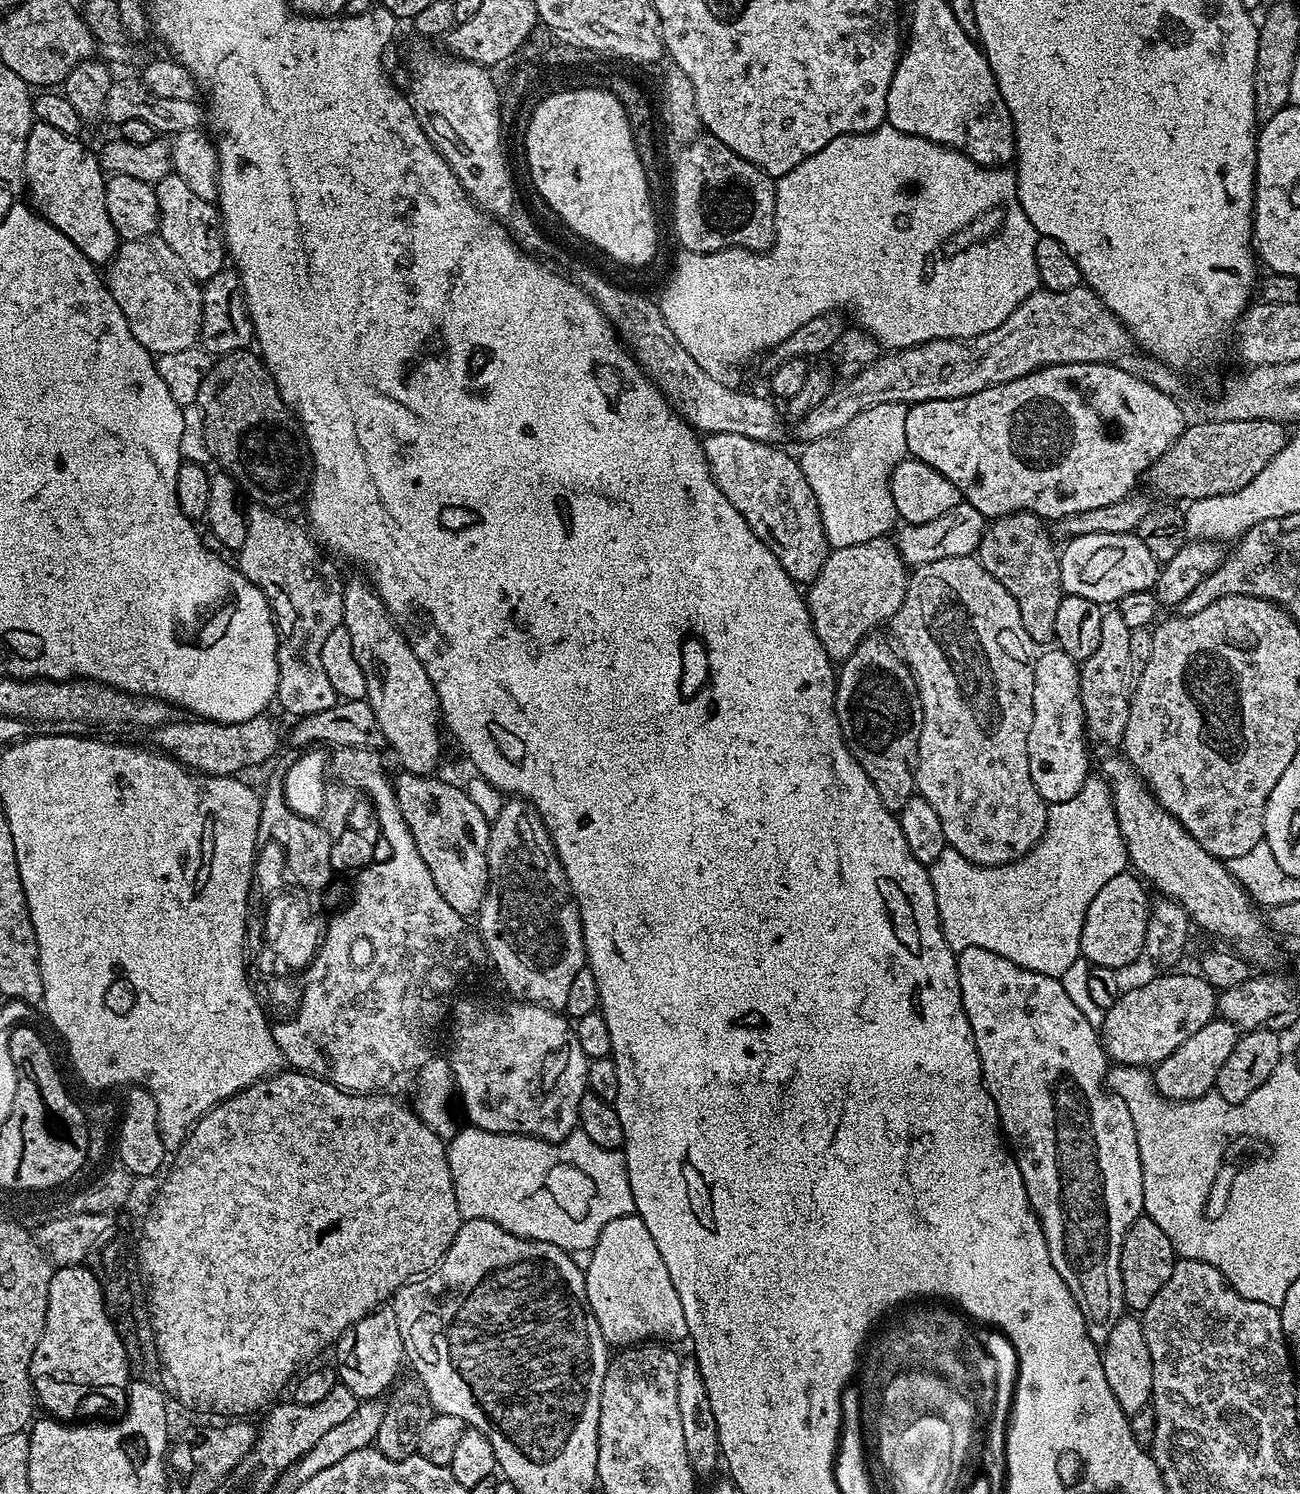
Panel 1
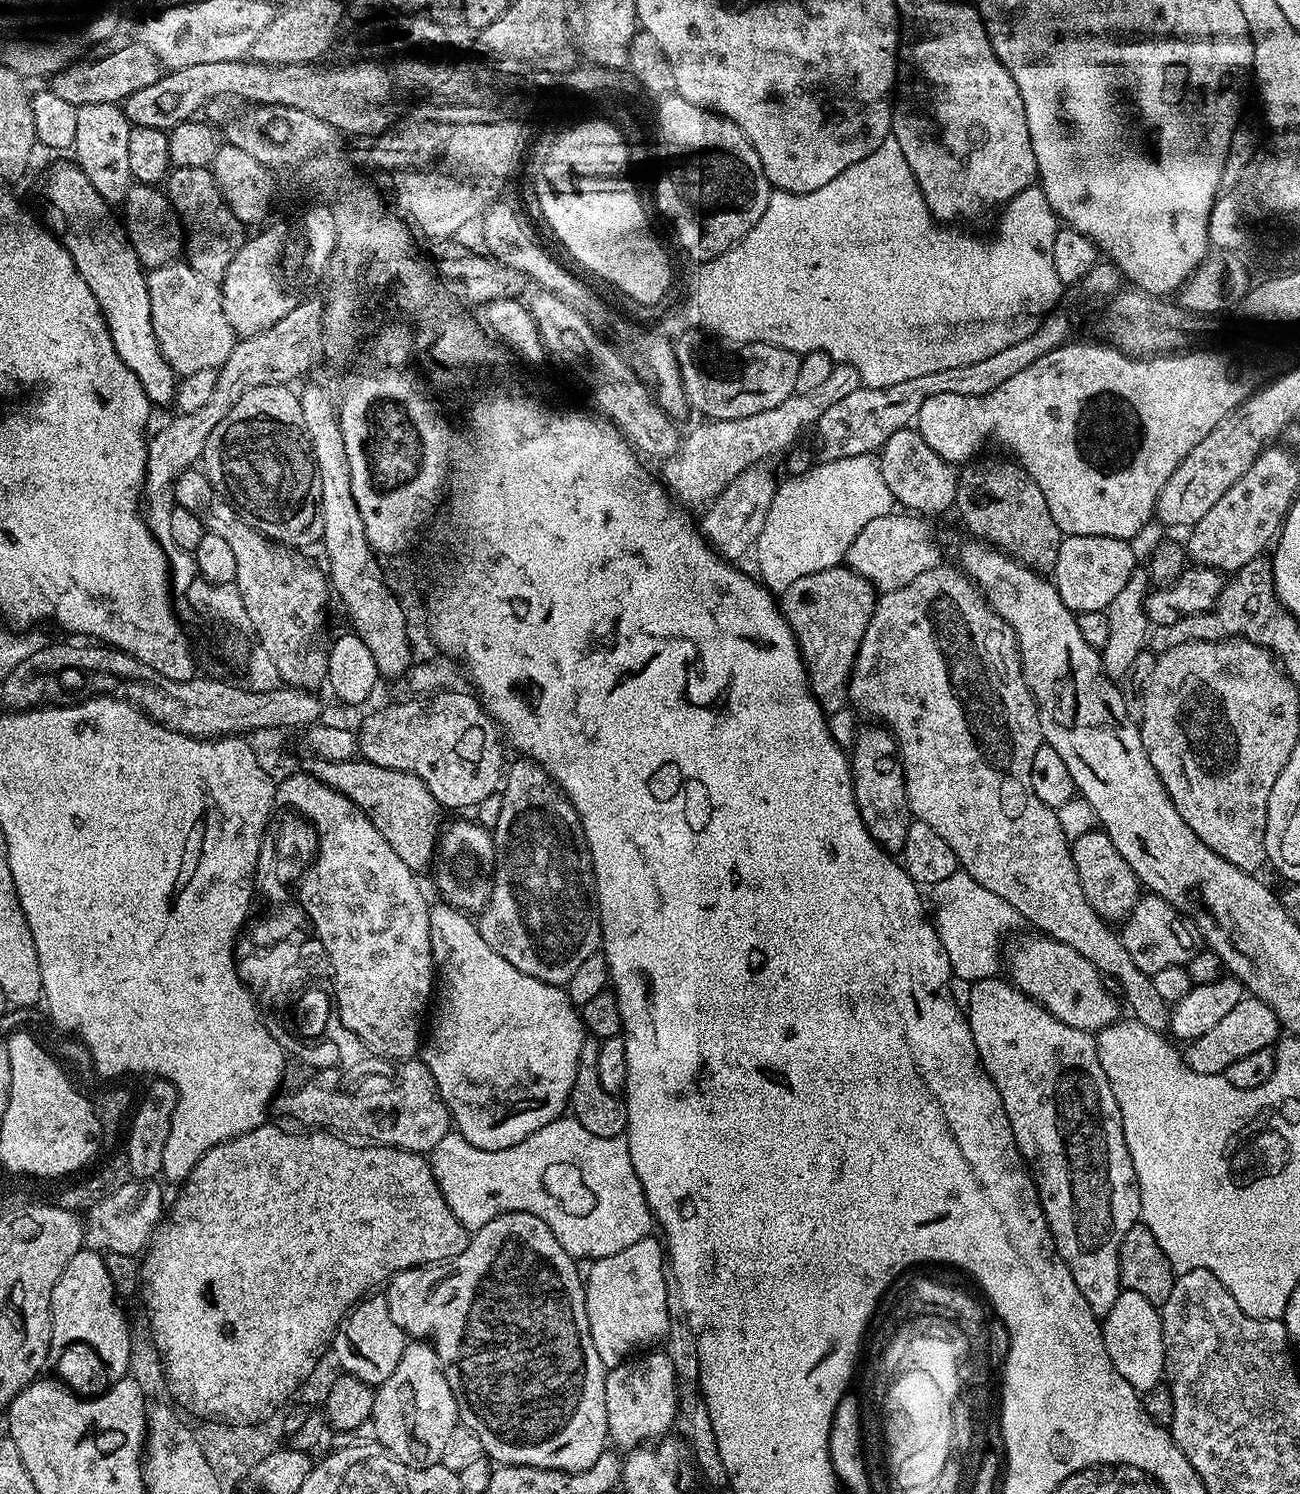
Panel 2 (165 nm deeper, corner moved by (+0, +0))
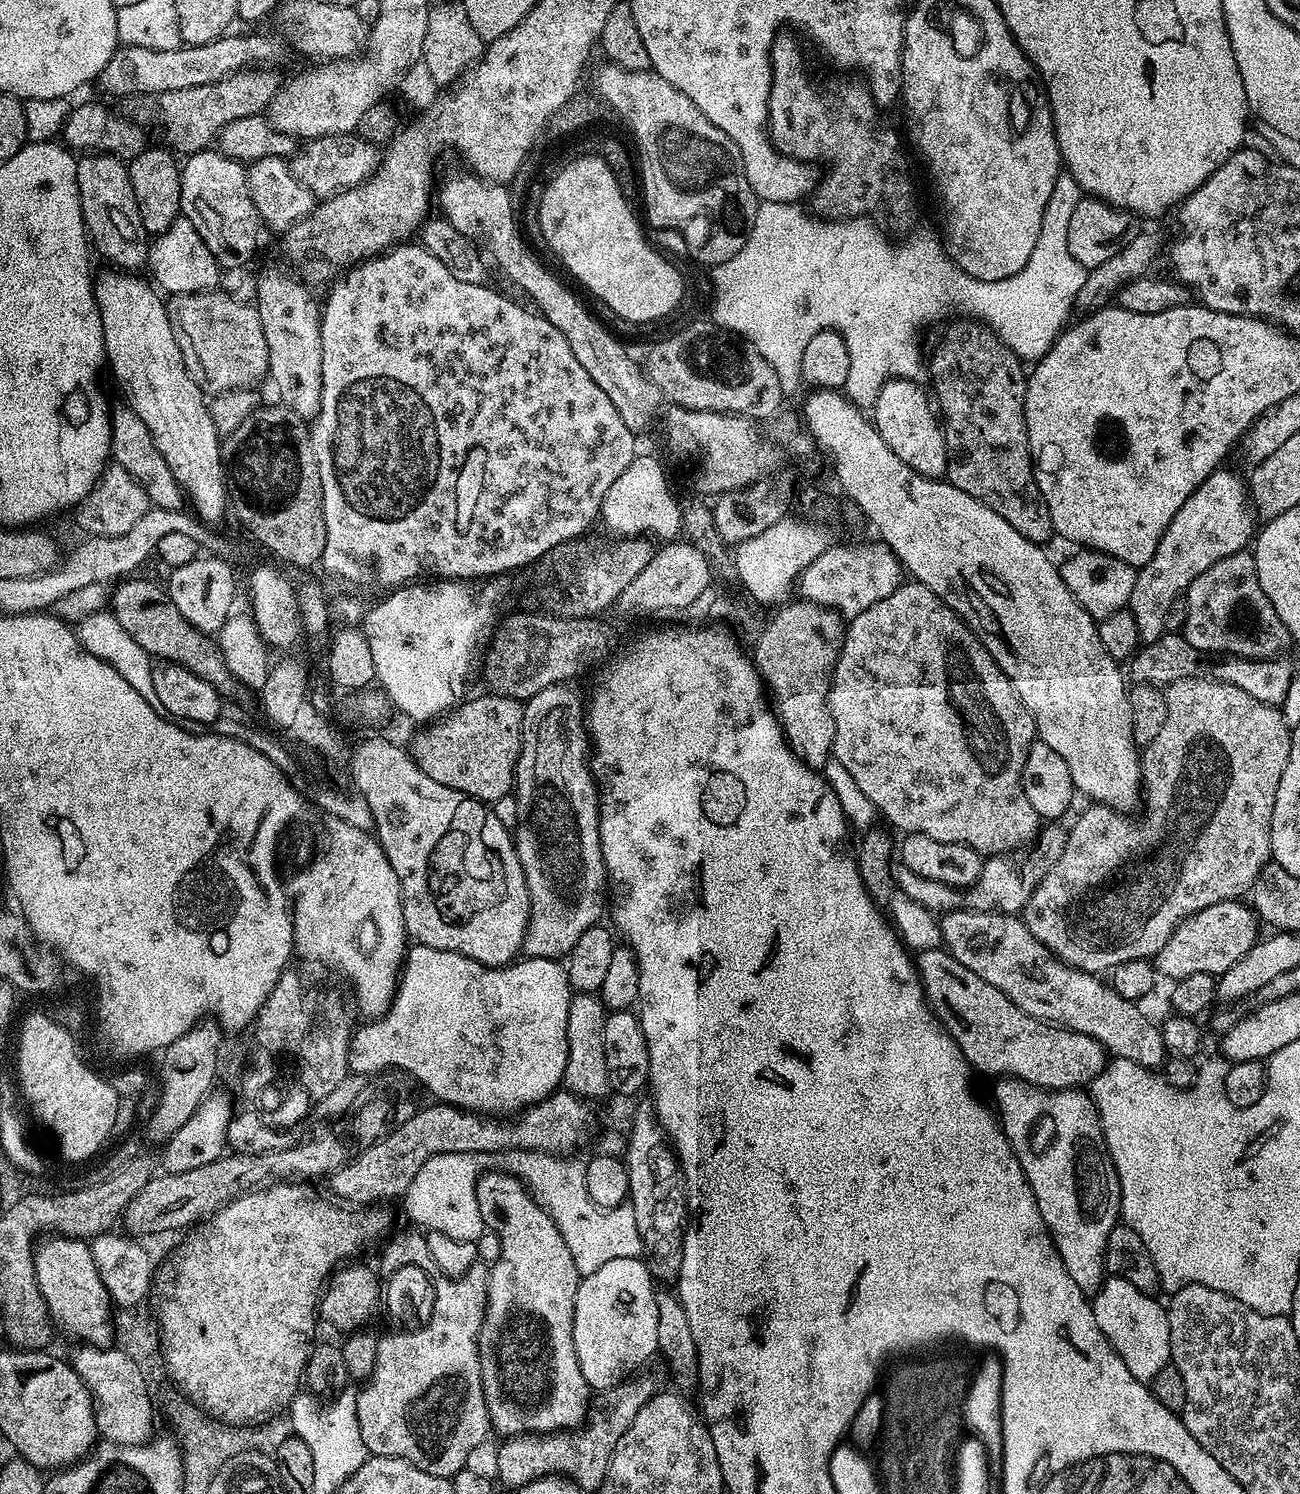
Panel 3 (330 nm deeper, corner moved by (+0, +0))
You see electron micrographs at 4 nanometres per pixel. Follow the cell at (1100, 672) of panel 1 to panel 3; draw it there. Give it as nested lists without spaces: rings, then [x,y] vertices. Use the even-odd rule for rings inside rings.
[[[1220,471],[1205,476],[1190,498],[1182,502],[1170,526],[1166,526],[1158,542],[1158,550],[1154,550],[1154,558],[1150,558],[1150,562],[1136,573],[1127,611],[1132,613],[1144,644],[1153,644],[1164,635],[1166,612],[1172,600],[1187,590],[1194,578],[1198,578],[1214,562],[1245,551],[1253,539],[1254,512],[1246,499],[1245,481],[1243,484],[1234,473]]]

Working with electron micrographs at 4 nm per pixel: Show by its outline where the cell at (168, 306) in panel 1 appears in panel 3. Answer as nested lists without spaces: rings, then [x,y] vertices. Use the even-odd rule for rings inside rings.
[[[209,290],[206,292],[178,292],[169,295],[166,300],[168,309],[168,317],[170,318],[170,326],[174,338],[178,342],[178,346],[182,350],[182,358],[184,359],[184,368],[188,371],[189,376],[194,378],[194,382],[199,384],[208,394],[223,394],[229,390],[248,390],[251,384],[256,384],[260,379],[265,379],[268,370],[268,343],[264,337],[262,330],[262,322],[260,321],[260,313],[251,303],[243,304],[240,300],[235,300],[232,296],[227,296],[221,290]]]

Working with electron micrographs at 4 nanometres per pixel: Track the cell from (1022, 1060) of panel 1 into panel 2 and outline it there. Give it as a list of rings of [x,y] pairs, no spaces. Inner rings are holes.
[[[994,975],[985,980],[971,981],[969,988],[972,989],[968,992],[968,1004],[966,1003],[970,1034],[974,1038],[974,1046],[980,1055],[980,1064],[984,1067],[984,1073],[994,1082],[998,1094],[1002,1094],[1002,1106],[1006,1110],[1006,1118],[1010,1118],[1010,1130],[1014,1134],[1014,1142],[1018,1146],[1020,1155],[1024,1157],[1024,1163],[1028,1165],[1028,1171],[1032,1173],[1032,1180],[1036,1183],[1044,1217],[1056,1243],[1056,1253],[1064,1259],[1070,1274],[1074,1274],[1074,1282],[1078,1282],[1078,1290],[1082,1298],[1086,1298],[1090,1310],[1094,1310],[1094,1314],[1102,1318],[1110,1314],[1110,1306],[1114,1306],[1122,1290],[1120,1282],[1122,1238],[1126,1238],[1126,1230],[1130,1230],[1130,1226],[1134,1226],[1140,1220],[1140,1187],[1134,1174],[1134,1162],[1130,1162],[1130,1150],[1126,1150],[1122,1114],[1118,1110],[1114,1090],[1110,1090],[1110,1082],[1096,1057],[1093,1033],[1083,1032],[1074,1026],[1066,1026],[1066,1022],[1054,1018],[1054,1014],[1050,1014],[1041,1004],[1030,999],[1025,992],[1019,992],[1015,984],[1007,979],[1004,979],[1005,981],[1000,979],[999,975]]]

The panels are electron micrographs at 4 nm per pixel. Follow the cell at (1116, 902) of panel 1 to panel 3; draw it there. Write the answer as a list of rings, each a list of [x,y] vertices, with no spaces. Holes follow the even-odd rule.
[[[1240,900],[1218,902],[1214,906],[1206,906],[1206,910],[1198,910],[1188,916],[1170,934],[1166,946],[1158,950],[1154,958],[1154,967],[1161,977],[1169,976],[1175,982],[1190,974],[1210,974],[1219,977],[1220,973],[1230,970],[1246,950],[1256,945],[1258,917],[1247,903]]]

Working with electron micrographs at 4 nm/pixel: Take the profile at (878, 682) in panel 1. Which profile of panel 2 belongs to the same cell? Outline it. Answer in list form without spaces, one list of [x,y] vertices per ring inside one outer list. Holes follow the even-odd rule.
[[[887,727],[864,728],[856,736],[850,748],[850,767],[852,770],[852,789],[856,795],[858,814],[862,814],[862,822],[887,852],[903,853],[906,846],[906,830],[914,819],[908,809],[908,795],[904,785],[904,767],[900,764],[900,754],[896,747],[896,739]]]

